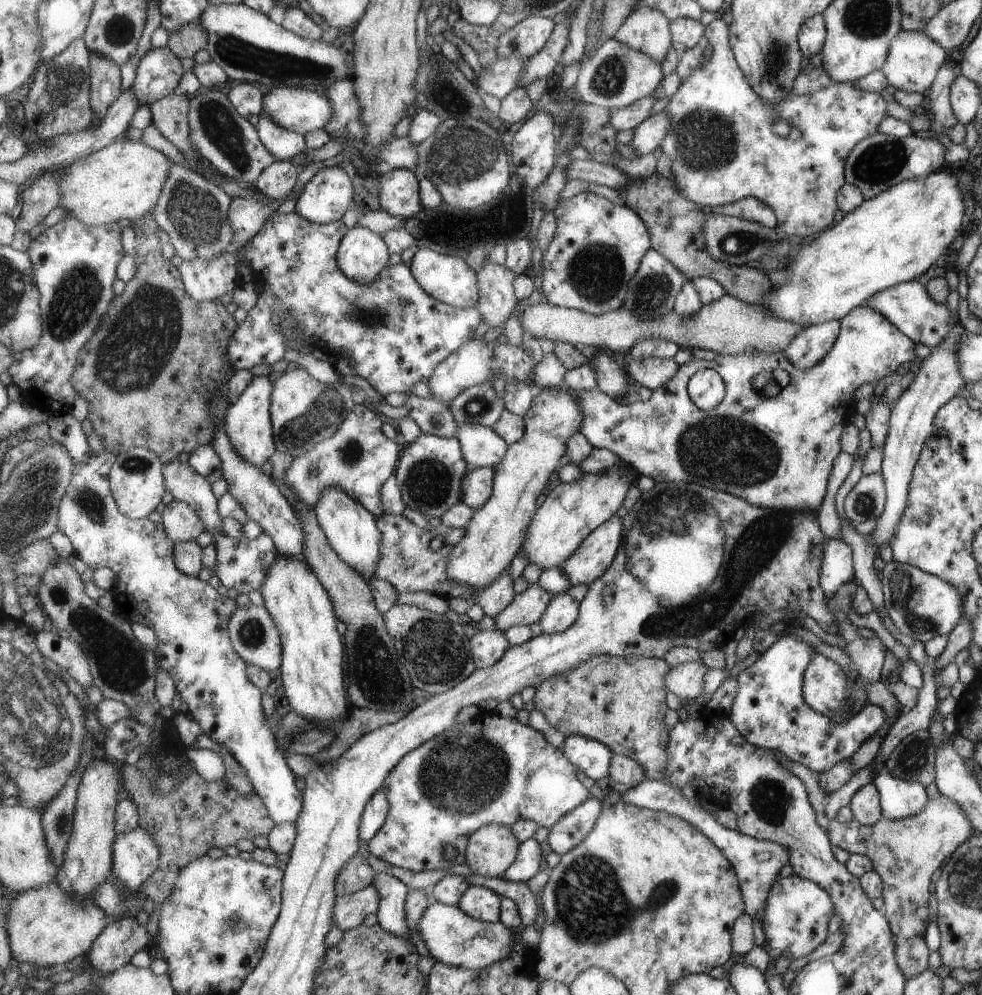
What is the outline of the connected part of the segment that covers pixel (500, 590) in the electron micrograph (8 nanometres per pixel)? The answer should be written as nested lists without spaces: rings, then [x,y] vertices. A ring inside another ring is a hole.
[[[511,566],[505,569],[491,586],[479,592],[473,600],[483,608],[485,614],[493,619],[500,615],[517,596],[514,578],[510,570]]]

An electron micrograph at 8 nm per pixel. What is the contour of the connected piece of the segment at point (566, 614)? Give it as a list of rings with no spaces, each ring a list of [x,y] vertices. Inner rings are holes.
[[[566,590],[555,593],[545,614],[542,614],[540,628],[548,635],[565,632],[579,618],[580,604]]]

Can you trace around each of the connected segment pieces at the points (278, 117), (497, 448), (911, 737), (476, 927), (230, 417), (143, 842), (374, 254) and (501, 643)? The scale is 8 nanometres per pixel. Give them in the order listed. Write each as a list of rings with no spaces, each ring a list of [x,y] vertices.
[[[284,84],[270,89],[264,96],[264,112],[277,124],[306,135],[319,129],[326,130],[326,124],[332,121],[334,108],[329,97],[322,90],[307,90],[301,86],[292,87]]]
[[[478,424],[459,427],[457,437],[468,462],[468,470],[499,465],[510,447],[493,427]]]
[[[916,730],[901,739],[884,762],[895,778],[916,782],[926,787],[934,782],[935,748],[927,730]]]
[[[431,902],[419,923],[419,930],[437,961],[473,970],[487,969],[512,954],[514,932],[504,922],[488,923],[469,916],[459,905]]]
[[[269,375],[256,376],[238,401],[228,408],[224,416],[226,431],[238,453],[258,467],[263,466],[277,452],[271,412],[274,385],[275,382],[269,380]]]
[[[141,825],[116,836],[112,872],[128,890],[137,892],[159,868],[160,860],[160,846]]]
[[[354,226],[341,241],[339,266],[353,281],[372,283],[389,265],[390,250],[383,235],[367,227]]]
[[[497,628],[479,631],[472,637],[473,656],[479,669],[496,665],[511,647],[506,632]]]

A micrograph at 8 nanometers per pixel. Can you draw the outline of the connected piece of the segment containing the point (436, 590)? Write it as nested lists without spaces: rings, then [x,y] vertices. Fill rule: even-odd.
[[[383,513],[377,519],[377,526],[383,533],[381,558],[377,565],[376,576],[388,580],[400,593],[416,593],[425,591],[447,598],[464,597],[469,601],[476,590],[469,585],[459,585],[447,576],[449,556],[454,546],[467,534],[467,527],[450,527],[441,523],[436,527],[419,528],[403,515]],[[443,535],[447,544],[441,550],[434,551],[431,543],[435,536]]]

